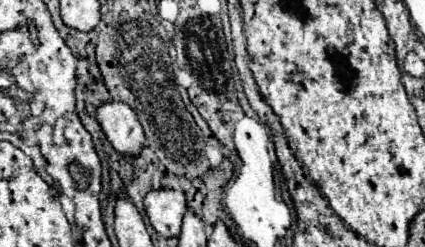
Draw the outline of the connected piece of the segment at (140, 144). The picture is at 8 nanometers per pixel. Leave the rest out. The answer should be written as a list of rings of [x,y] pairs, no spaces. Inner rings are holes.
[[[122,103],[100,105],[96,111],[96,117],[108,141],[118,153],[128,157],[140,155],[140,151],[146,145],[146,137],[136,113],[128,105],[122,105]]]

